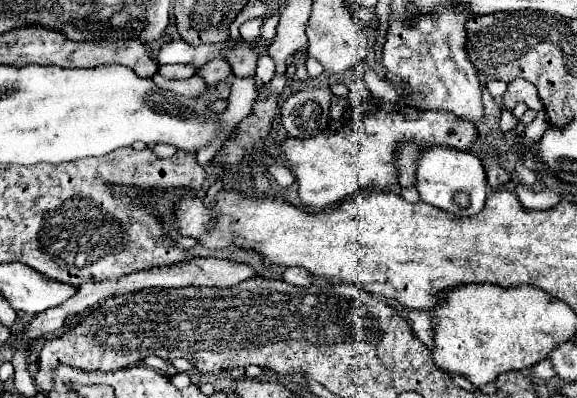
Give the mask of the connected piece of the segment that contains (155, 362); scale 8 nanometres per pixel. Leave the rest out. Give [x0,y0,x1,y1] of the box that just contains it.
[142,356,177,377]

